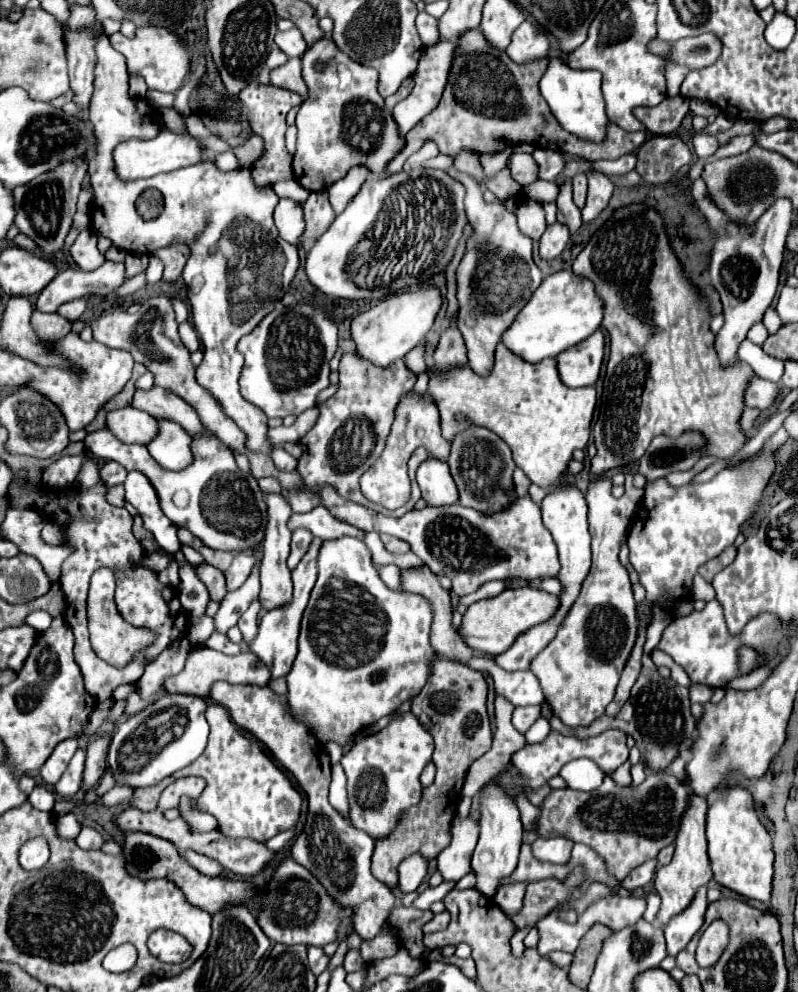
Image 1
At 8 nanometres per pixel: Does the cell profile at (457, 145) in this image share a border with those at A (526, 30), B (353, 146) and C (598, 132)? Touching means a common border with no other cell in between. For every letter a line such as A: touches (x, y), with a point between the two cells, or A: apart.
A: touches (523, 64)
B: touches (394, 157)
C: touches (558, 120)

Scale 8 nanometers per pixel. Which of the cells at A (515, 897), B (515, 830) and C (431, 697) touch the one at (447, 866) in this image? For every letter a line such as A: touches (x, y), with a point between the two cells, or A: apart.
A: apart
B: touches (475, 842)
C: touches (448, 843)

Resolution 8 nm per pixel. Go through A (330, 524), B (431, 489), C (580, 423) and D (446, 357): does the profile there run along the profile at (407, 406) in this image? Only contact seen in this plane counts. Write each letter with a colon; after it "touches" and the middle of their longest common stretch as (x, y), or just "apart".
A: apart
B: touches (435, 458)
C: touches (439, 416)
D: apart

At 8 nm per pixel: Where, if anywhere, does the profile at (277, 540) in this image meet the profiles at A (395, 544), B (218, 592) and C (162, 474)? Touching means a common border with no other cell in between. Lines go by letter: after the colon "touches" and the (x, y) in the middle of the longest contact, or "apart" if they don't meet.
A: apart
B: apart
C: touches (260, 563)

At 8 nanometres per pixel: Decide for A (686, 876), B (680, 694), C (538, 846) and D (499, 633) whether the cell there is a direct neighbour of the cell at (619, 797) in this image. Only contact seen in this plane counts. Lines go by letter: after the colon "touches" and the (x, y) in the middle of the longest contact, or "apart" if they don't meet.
A: touches (681, 817)
B: touches (658, 771)
C: touches (557, 836)
D: apart

